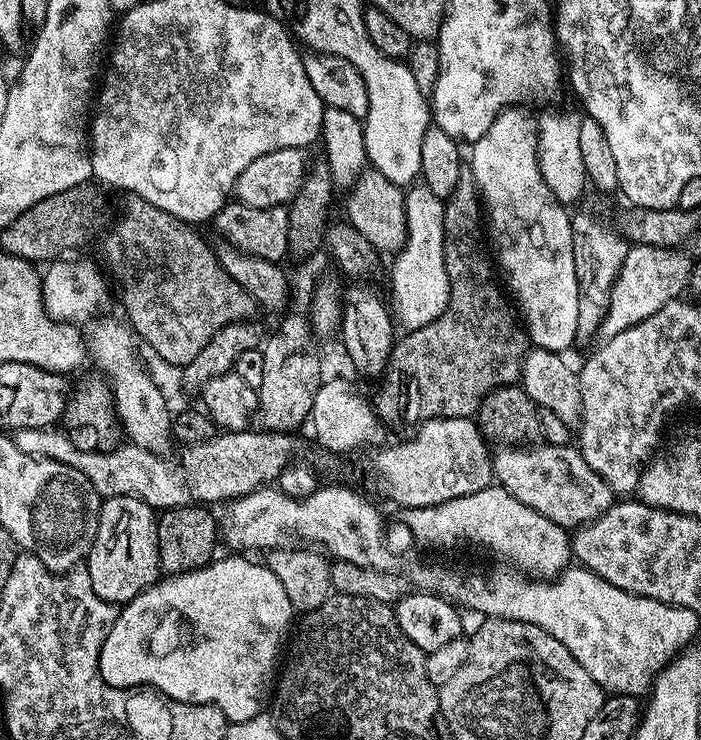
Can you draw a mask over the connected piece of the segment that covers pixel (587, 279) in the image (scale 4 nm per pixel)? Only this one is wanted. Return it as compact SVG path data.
M575 212L572 217L574 242L574 274L578 278L578 330L577 337L597 335L599 326L608 313L608 299L622 262L626 262L629 243L596 212Z

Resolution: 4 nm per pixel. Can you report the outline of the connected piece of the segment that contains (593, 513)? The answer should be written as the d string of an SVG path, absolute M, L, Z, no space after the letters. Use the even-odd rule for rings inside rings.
M540 442L535 446L500 446L497 449L491 453L495 483L562 528L575 530L581 524L590 524L614 503L612 487L590 470L579 447L571 443L554 446Z

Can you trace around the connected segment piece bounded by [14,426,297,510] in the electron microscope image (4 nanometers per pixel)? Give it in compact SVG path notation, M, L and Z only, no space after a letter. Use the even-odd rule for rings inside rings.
M56 426L15 429L18 450L77 468L101 497L133 496L149 504L153 510L199 502L204 496L216 496L221 502L234 501L255 488L276 482L290 458L297 455L296 444L286 432L221 431L206 442L185 447L180 460L171 464L170 459L163 455L151 453L129 442L109 452L79 452L67 436L69 433L59 432L58 429Z

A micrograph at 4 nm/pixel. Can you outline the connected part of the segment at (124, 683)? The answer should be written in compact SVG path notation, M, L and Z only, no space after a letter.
M228 554L225 560L213 559L212 563L204 565L203 568L196 568L193 572L179 572L176 576L161 578L151 584L144 592L123 605L116 613L116 620L112 628L106 634L104 645L100 648L100 676L110 686L115 688L139 688L151 686L157 692L166 694L178 702L187 704L216 704L222 710L222 714L228 719L229 724L246 722L250 718L261 715L265 711L264 699L271 697L274 692L274 685L278 680L278 664L276 659L280 656L280 647L285 647L286 637L289 635L288 623L294 620L294 609L290 598L286 598L286 590L282 582L278 582L278 574L274 574L268 568L267 563L255 564L252 560L243 560L243 555Z

